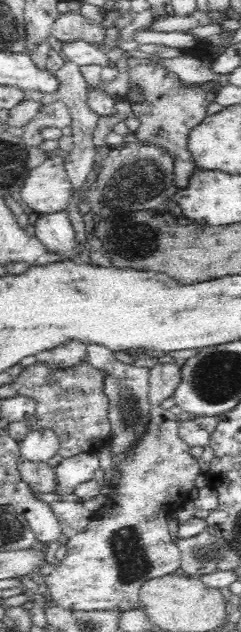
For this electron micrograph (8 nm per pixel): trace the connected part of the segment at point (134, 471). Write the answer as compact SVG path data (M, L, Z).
M158 363L150 369L149 398L152 405L150 411L150 427L138 445L126 453L128 459L114 461L114 466L122 470L120 483L114 485L116 492L109 495L108 500L93 514L88 525L80 533L74 534L67 541L67 555L49 575L44 577L49 598L56 606L71 611L116 611L125 612L130 609L143 609L139 599L140 591L152 579L169 575L181 567L180 548L174 538L168 516L173 511L168 505L180 501L183 491L194 488L194 479L201 472L201 460L190 454L190 446L180 437L179 423L176 414L161 408L161 403L174 394L180 383L181 369L174 363Z

